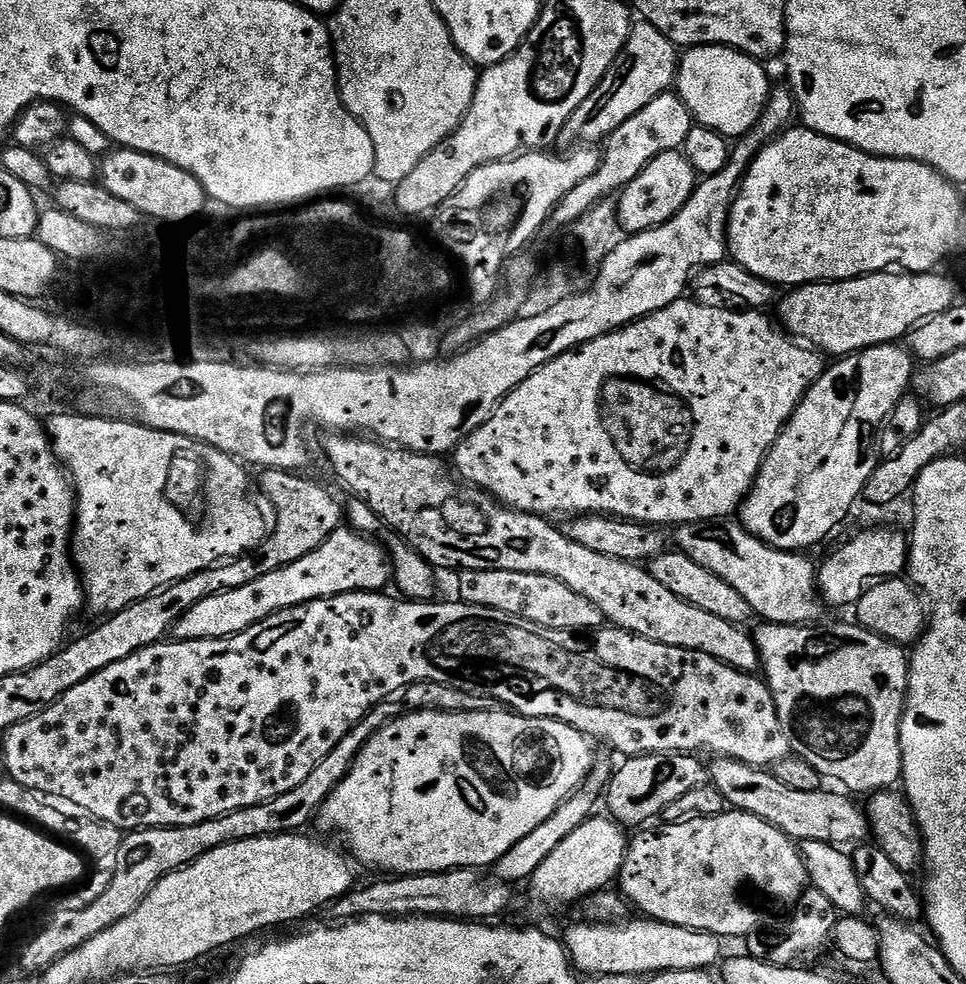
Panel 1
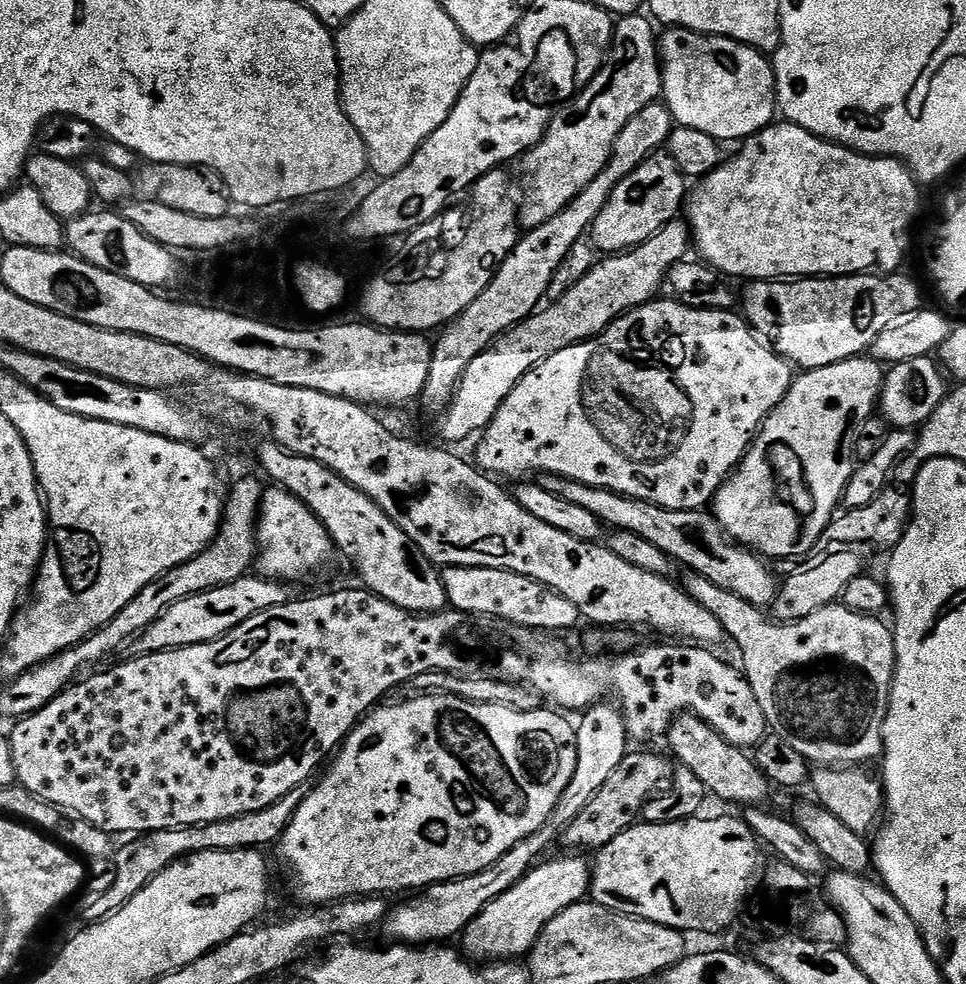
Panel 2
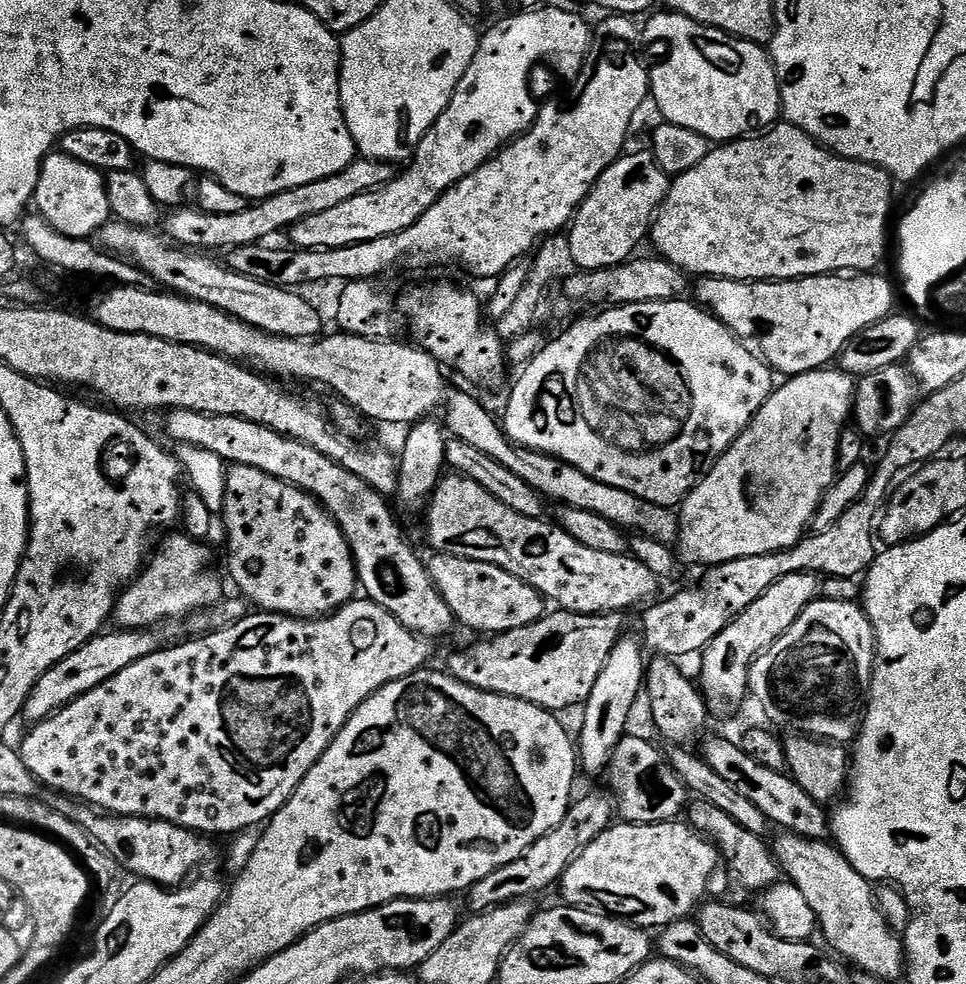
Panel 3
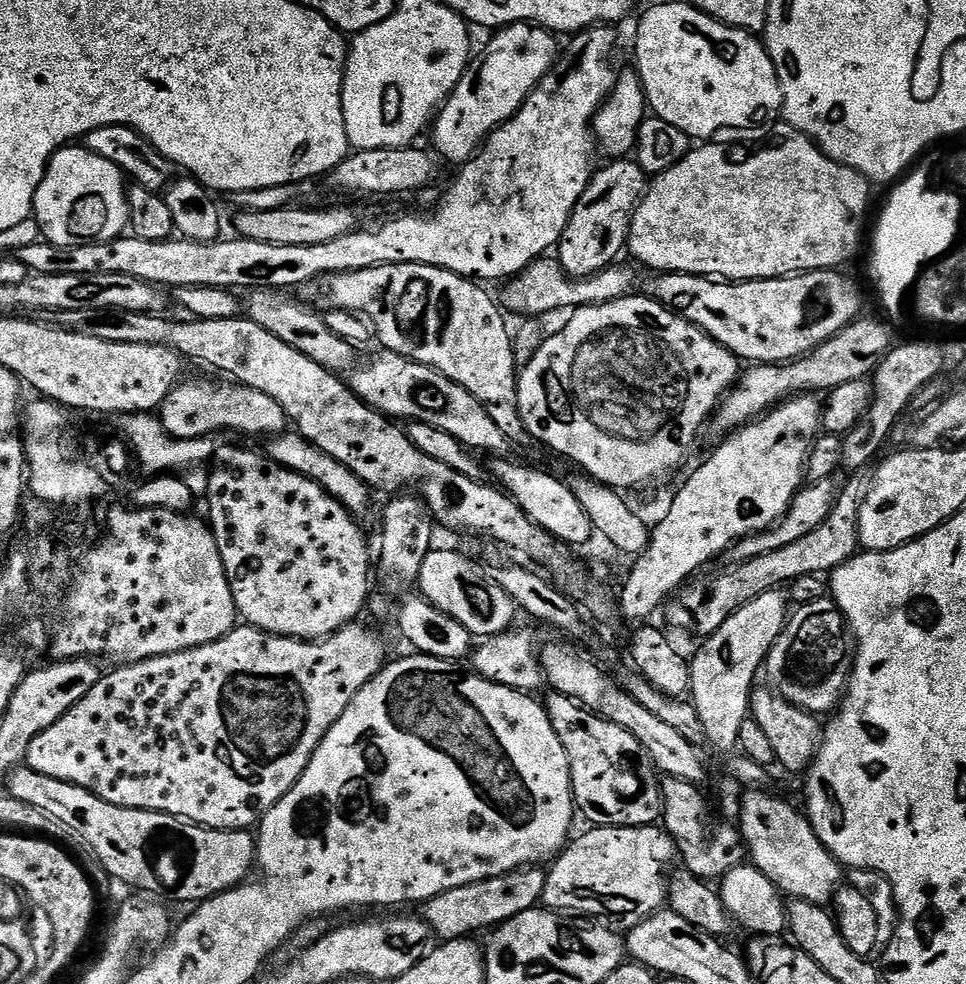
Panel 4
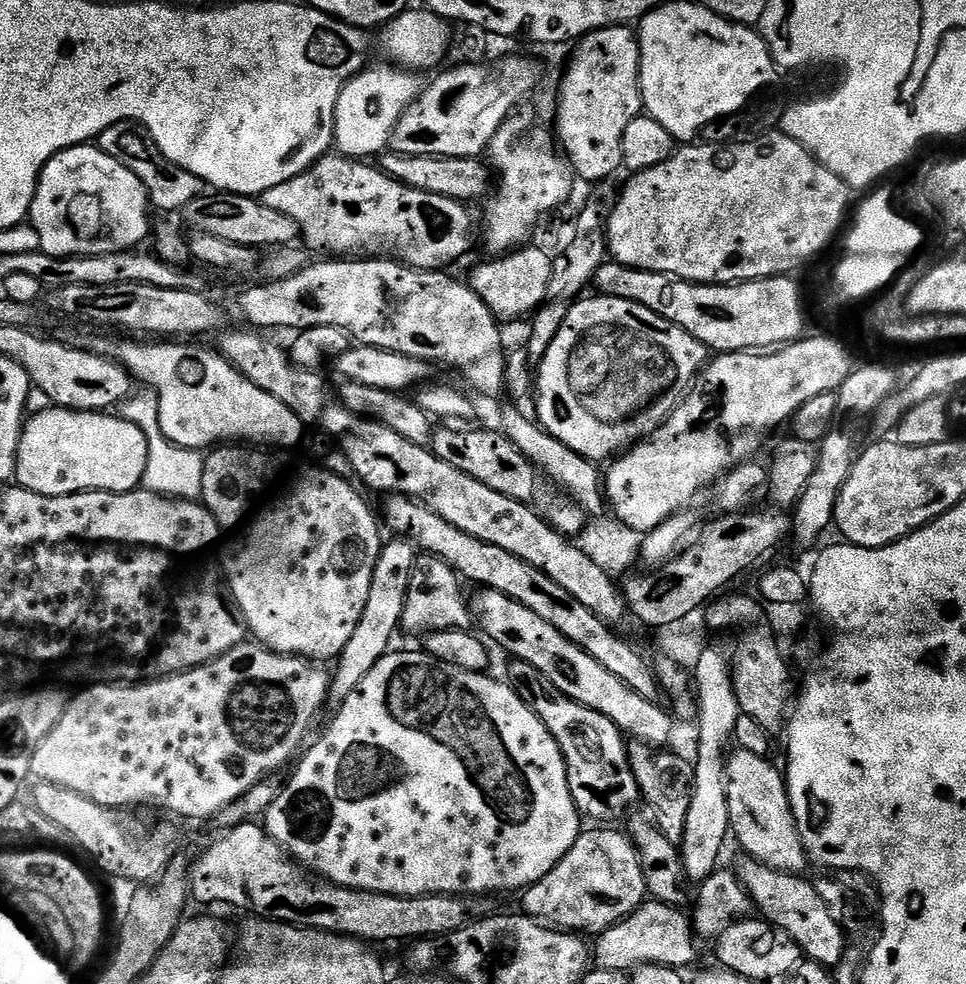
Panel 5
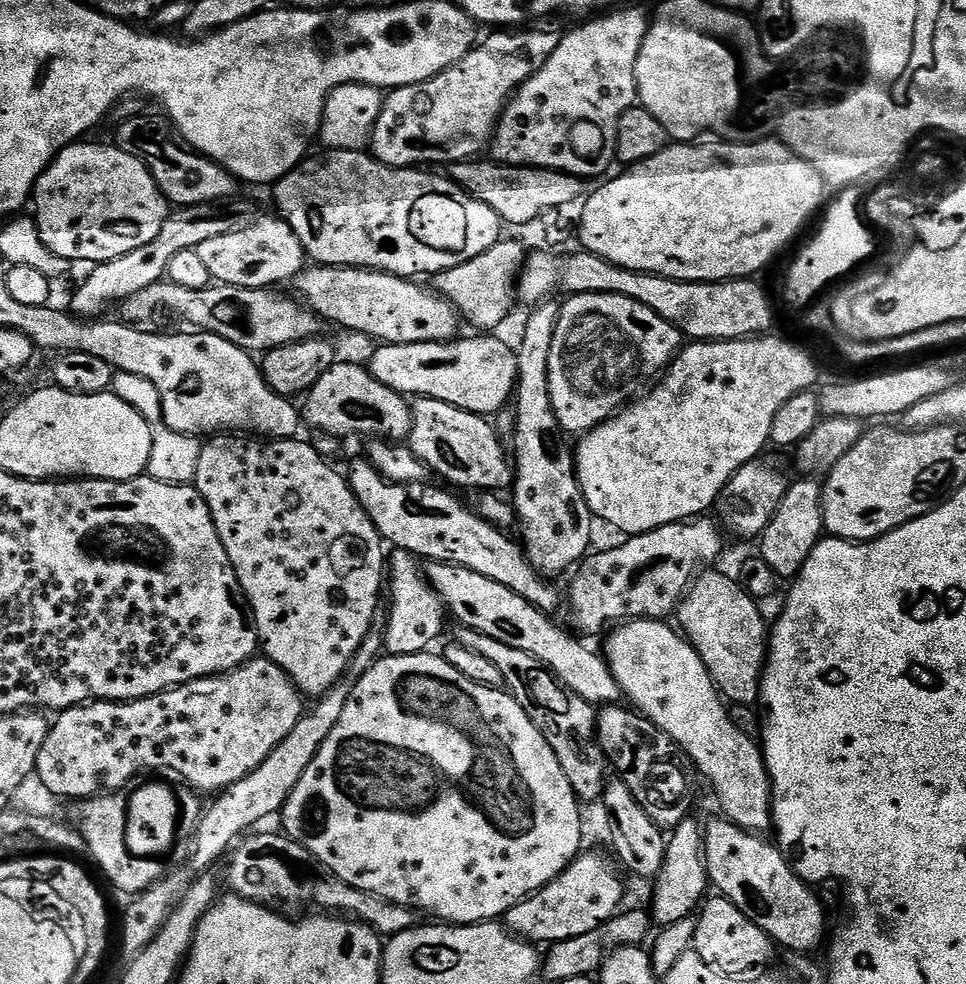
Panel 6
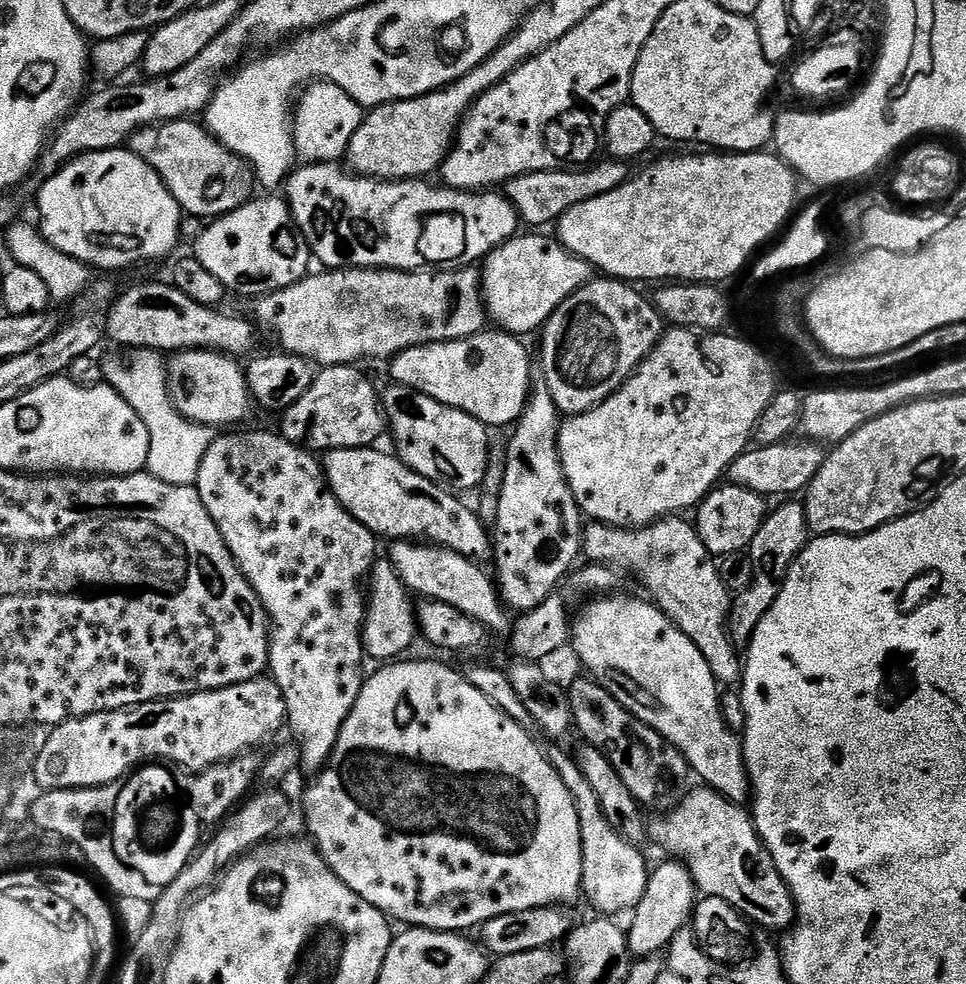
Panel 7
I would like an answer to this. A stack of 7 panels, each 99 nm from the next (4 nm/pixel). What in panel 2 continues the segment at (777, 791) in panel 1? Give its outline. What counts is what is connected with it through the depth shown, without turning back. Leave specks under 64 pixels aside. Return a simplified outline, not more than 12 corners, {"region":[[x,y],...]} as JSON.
{"region":[[681,714],[666,741],[728,804],[760,806],[770,785],[753,757]]}

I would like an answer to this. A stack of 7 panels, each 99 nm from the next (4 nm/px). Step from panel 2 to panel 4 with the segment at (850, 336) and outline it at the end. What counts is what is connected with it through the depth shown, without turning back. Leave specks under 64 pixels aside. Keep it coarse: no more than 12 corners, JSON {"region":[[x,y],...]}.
{"region":[[836,270],[646,292],[741,361],[809,355],[861,315]]}

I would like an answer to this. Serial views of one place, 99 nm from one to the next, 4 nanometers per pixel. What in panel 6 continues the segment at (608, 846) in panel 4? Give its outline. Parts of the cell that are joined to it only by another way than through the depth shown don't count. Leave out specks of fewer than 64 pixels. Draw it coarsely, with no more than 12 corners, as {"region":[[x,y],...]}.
{"region":[[585,851],[503,927],[533,945],[590,934],[617,915],[613,861]]}

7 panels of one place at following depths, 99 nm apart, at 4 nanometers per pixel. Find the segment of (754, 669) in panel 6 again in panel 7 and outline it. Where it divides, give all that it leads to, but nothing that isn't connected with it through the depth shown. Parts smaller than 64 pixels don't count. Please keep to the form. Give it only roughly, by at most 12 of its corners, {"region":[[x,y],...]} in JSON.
{"region":[[680,514],[592,522],[591,563],[625,568],[706,658],[742,676],[717,561]]}

